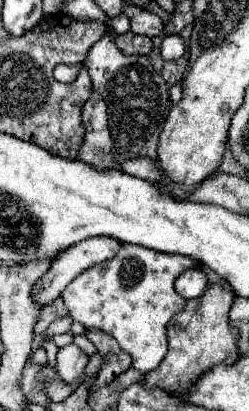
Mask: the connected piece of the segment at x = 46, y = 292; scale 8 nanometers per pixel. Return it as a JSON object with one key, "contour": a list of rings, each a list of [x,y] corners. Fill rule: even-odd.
{"contour":[[[111,236],[89,238],[83,242],[77,242],[75,246],[65,250],[57,260],[53,260],[49,274],[45,274],[37,282],[37,288],[33,292],[35,300],[41,306],[53,302],[75,276],[79,276],[83,270],[87,270],[93,264],[113,258],[121,246],[123,242]]]}

